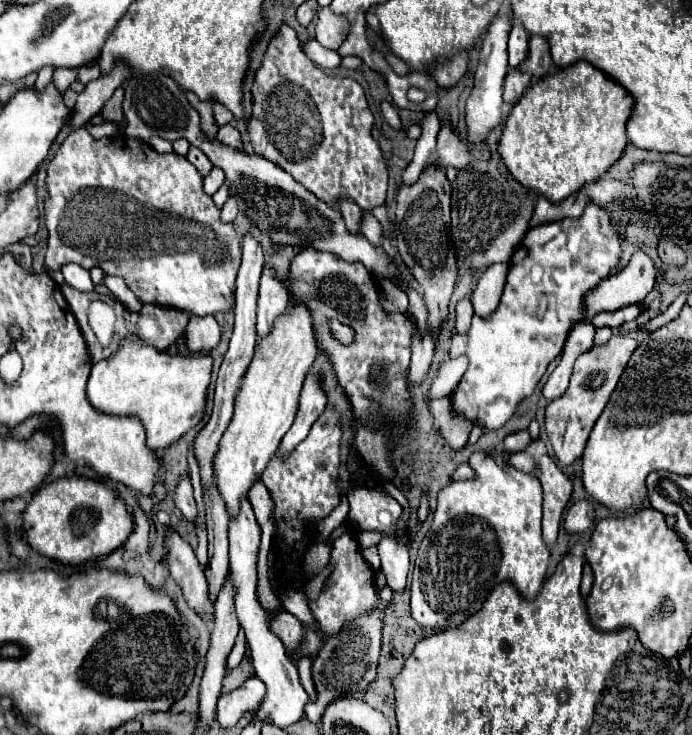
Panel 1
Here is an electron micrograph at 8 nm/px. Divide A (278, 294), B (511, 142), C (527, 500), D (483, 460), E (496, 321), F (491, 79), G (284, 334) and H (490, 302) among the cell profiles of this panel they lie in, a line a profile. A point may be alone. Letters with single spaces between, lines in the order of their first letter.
A
B
C D
E
F
G
H

